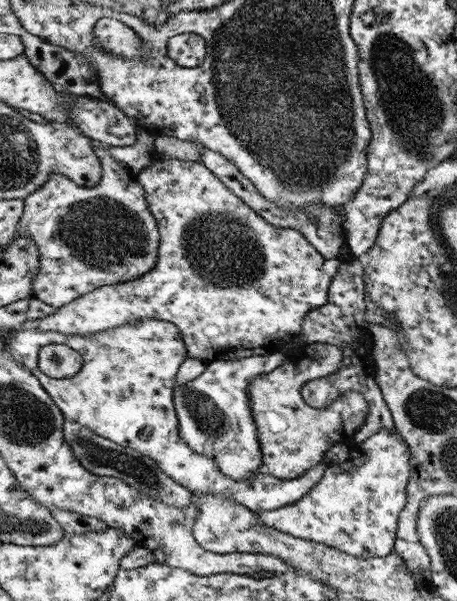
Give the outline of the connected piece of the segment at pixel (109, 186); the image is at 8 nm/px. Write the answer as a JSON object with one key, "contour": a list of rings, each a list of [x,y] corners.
{"contour":[[[95,147],[93,149],[97,153],[98,158],[101,159],[101,166],[104,168],[104,176],[99,181],[98,185],[94,187],[78,186],[74,180],[70,180],[64,175],[50,175],[50,181],[45,184],[38,192],[32,193],[30,197],[26,198],[26,211],[23,219],[20,221],[20,232],[26,233],[28,237],[33,239],[38,244],[39,253],[41,254],[41,267],[39,268],[38,277],[34,282],[35,296],[38,300],[52,306],[54,309],[63,307],[64,305],[73,303],[78,300],[78,297],[86,296],[95,289],[102,288],[108,285],[118,283],[132,282],[145,273],[152,271],[157,265],[157,259],[160,255],[160,227],[157,225],[157,219],[153,216],[153,212],[149,209],[149,204],[146,202],[146,193],[144,189],[138,184],[137,177],[130,170],[125,169],[120,165],[120,162],[114,161],[108,149]]]}

